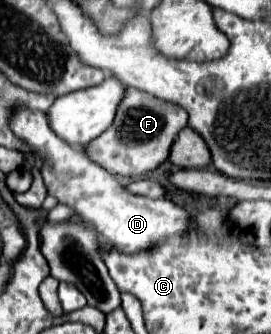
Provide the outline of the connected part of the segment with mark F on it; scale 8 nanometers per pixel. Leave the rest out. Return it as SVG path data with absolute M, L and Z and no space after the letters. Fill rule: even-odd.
M126 87L126 97L122 99L122 105L118 105L118 113L110 129L106 129L102 135L90 141L84 153L94 163L102 165L106 171L114 175L140 177L154 171L158 165L162 165L168 159L172 143L176 135L186 127L186 123L188 123L188 113L178 105L160 101L134 87Z

